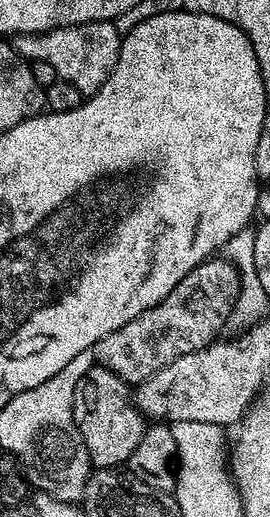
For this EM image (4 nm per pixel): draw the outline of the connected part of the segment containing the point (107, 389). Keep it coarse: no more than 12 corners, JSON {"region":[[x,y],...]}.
{"region":[[94,365],[75,425],[94,468],[128,464],[147,426],[130,384]]}

